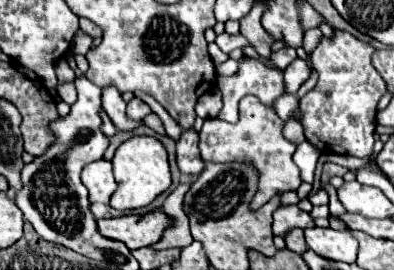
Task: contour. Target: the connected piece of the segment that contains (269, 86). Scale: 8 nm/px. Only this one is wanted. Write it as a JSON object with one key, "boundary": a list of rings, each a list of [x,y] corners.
{"boundary":[[[242,57],[240,71],[232,77],[218,77],[216,87],[222,93],[222,101],[224,101],[218,119],[236,123],[238,101],[244,95],[256,95],[264,105],[272,107],[274,99],[284,95],[284,77],[280,69],[268,69],[256,59]]]}

